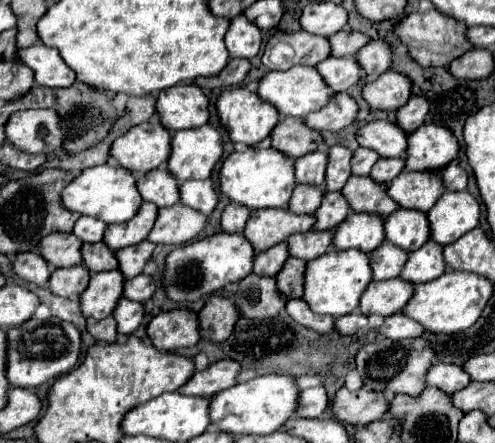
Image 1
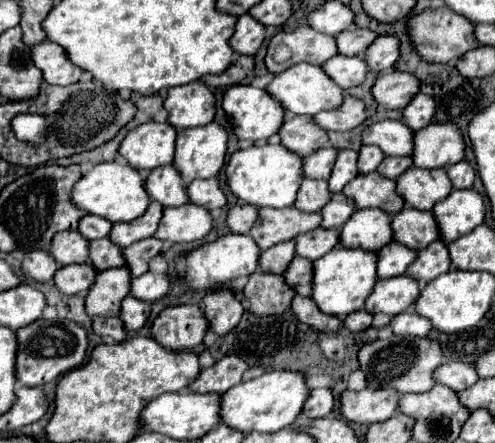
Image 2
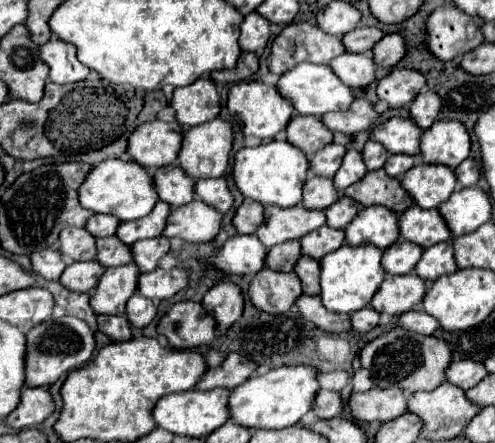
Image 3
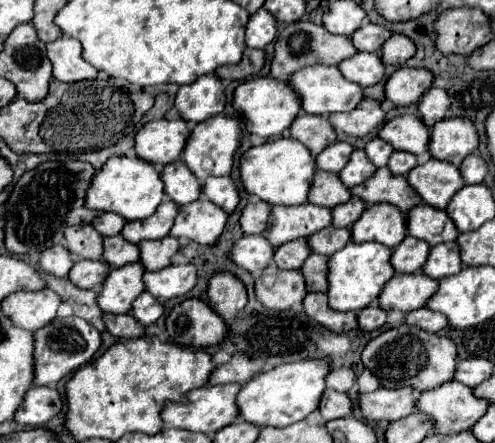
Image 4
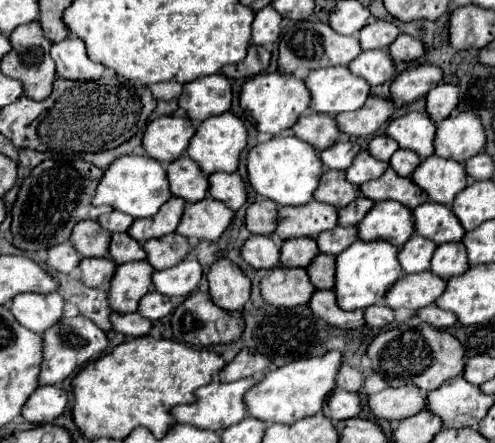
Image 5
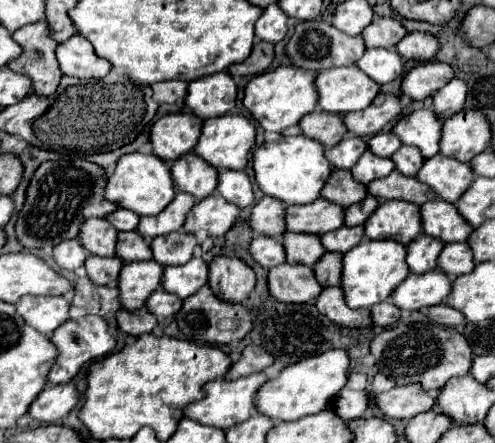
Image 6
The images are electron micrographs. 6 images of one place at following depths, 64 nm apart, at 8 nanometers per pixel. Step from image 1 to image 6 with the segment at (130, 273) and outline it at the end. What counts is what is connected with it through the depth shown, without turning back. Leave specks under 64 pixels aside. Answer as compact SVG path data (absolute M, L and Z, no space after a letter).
M178 230L166 236L154 238L150 246L152 246L156 262L164 266L172 266L172 264L186 264L192 258L194 248L198 246L198 240L194 234Z

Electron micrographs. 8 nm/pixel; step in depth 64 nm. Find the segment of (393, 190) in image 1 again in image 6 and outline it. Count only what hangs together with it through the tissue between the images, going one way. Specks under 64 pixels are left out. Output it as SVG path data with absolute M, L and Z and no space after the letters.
M436 154L428 160L424 160L424 166L420 168L416 178L420 182L428 184L440 198L454 204L472 184L474 172L468 164L464 164L460 160Z

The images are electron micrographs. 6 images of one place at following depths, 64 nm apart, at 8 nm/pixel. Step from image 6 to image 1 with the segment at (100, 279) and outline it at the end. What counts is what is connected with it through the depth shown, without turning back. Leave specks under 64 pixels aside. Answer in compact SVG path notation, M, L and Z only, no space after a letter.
M84 266L72 268L58 268L50 276L50 290L56 296L80 296L90 284L90 272Z

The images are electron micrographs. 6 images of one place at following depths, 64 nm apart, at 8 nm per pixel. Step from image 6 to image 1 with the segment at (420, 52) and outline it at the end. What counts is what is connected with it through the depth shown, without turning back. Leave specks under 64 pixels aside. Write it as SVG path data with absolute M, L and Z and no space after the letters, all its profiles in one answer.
M372 40L370 44L366 44L366 48L362 48L358 52L356 60L360 62L360 66L364 68L368 78L376 78L376 76L380 76L382 72L386 72L390 68L392 48L384 40Z

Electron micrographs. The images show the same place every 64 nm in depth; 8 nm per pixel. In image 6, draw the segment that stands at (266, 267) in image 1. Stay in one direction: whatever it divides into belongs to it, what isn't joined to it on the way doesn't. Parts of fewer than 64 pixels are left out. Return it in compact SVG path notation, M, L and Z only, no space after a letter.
M286 232L284 250L288 264L304 264L304 266L314 266L326 252L326 248L320 244L320 236L312 236L306 232Z

